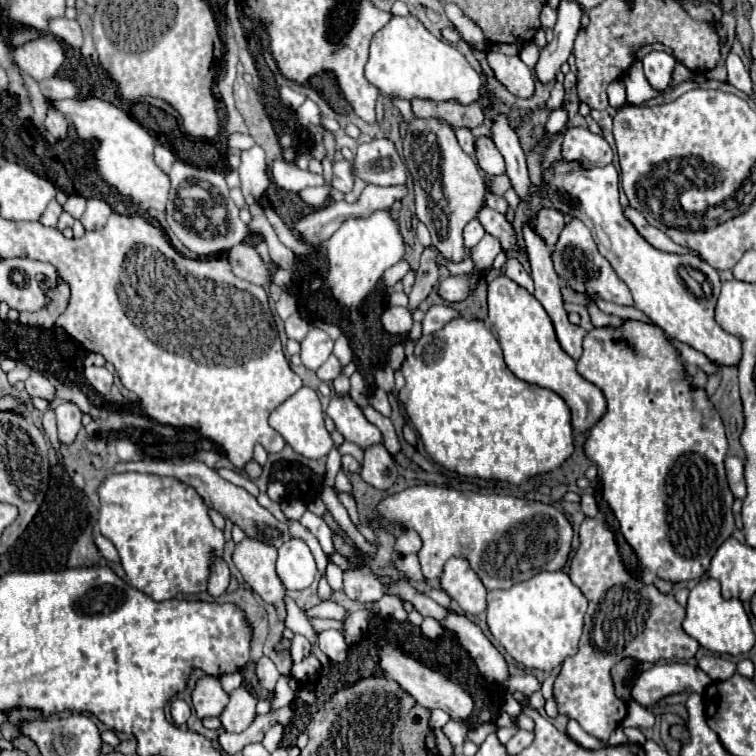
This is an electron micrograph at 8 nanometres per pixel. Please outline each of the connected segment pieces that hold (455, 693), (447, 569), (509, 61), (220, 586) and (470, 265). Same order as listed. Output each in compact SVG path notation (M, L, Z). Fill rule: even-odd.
M384 639L382 647L380 647L380 667L382 667L382 672L386 677L394 679L422 707L426 707L426 709L438 707L438 709L444 709L450 715L450 721L442 727L442 731L446 733L446 737L450 739L450 743L454 745L454 749L460 751L462 749L462 743L464 743L464 737L466 737L466 731L468 731L468 727L464 725L464 719L472 713L472 699L470 699L470 695L460 685L448 681L440 673L436 673L436 671L424 667L422 663L418 663L416 659L404 655L390 639Z
M448 559L440 575L440 585L466 613L478 615L486 609L486 589L466 559Z
M488 51L486 53L488 65L494 71L494 77L516 97L530 97L534 93L534 77L532 71L522 63L522 59L504 55L504 53L496 53L496 51Z
M218 559L212 567L212 573L210 573L210 583L208 583L208 593L212 597L220 597L226 587L228 587L228 581L230 581L230 571L228 571L228 565L224 563L224 559Z
M438 255L438 263L442 263L442 265L446 265L448 269L450 269L450 273L452 275L462 275L462 277L470 277L478 267L476 267L476 263L468 257L466 261L462 261L462 263L448 263L448 261L444 261L444 257L442 255Z

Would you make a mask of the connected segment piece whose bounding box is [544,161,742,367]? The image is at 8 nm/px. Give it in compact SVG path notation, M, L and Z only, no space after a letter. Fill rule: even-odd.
M558 161L554 165L554 171L544 177L544 183L548 183L546 193L556 209L580 219L586 227L590 227L600 253L610 261L616 275L628 285L636 309L646 313L650 321L664 329L668 337L704 353L712 363L720 367L740 365L740 339L726 333L714 319L714 307L722 289L718 271L692 253L664 253L640 237L640 233L622 213L622 205L618 201L618 171L614 169L614 165L586 171L578 163ZM682 265L690 265L708 277L708 281L712 283L712 297L698 299L684 287L684 281L678 275L678 269Z

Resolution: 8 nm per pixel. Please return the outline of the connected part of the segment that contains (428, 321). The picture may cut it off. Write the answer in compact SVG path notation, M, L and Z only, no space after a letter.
M434 305L434 307L430 307L428 311L426 311L426 317L424 317L424 321L422 321L422 325L424 325L424 335L430 335L430 333L436 333L436 331L440 331L448 321L452 321L452 319L456 319L456 317L462 317L456 309L452 309L450 305Z

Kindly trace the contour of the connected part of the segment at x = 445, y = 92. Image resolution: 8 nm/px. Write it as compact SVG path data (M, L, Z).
M406 15L406 17L392 17L392 21L384 27L384 29L380 29L376 35L374 35L374 39L372 39L372 45L370 45L370 59L368 59L368 63L366 63L366 79L370 81L370 83L374 83L378 89L380 89L380 93L384 93L384 95L398 95L398 97L402 97L402 99L414 99L414 97L422 97L422 99L436 99L436 101L448 101L448 99L456 99L456 101L460 101L462 105L468 105L468 103L472 103L472 101L478 101L478 103L482 103L480 99L478 99L478 89L480 89L480 85L482 85L482 79L480 79L480 75L468 65L468 61L464 59L464 55L462 53L458 53L452 45L448 45L446 41L442 41L442 39L438 39L438 37L434 37L430 31L426 31L426 27L414 17L414 15Z

